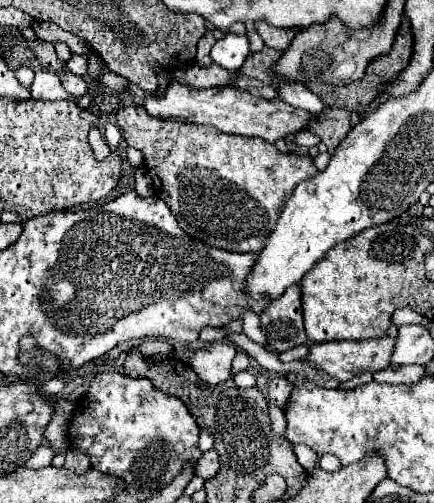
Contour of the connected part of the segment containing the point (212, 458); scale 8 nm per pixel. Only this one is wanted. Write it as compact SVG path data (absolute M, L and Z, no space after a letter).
M215 450L201 454L201 458L193 464L193 474L201 478L213 478L217 470L219 470L219 454Z

